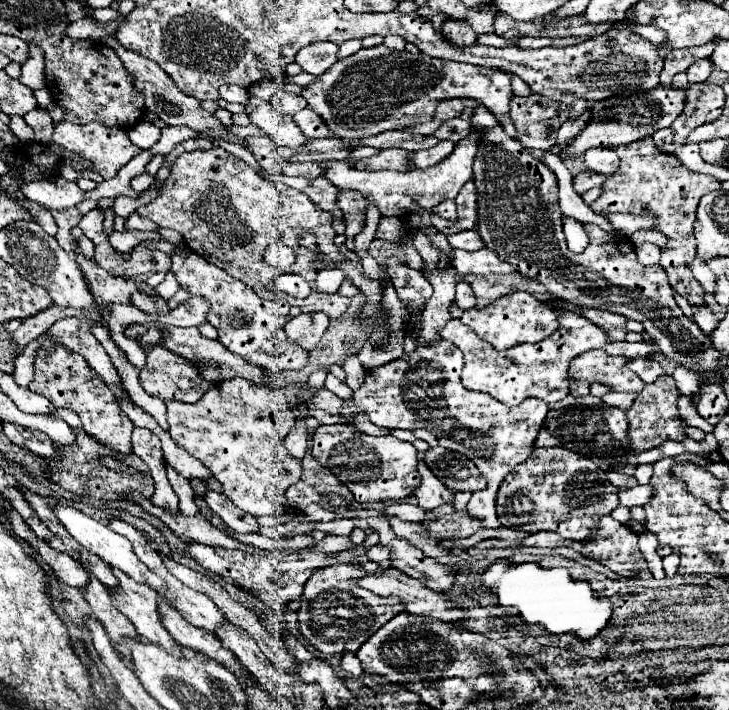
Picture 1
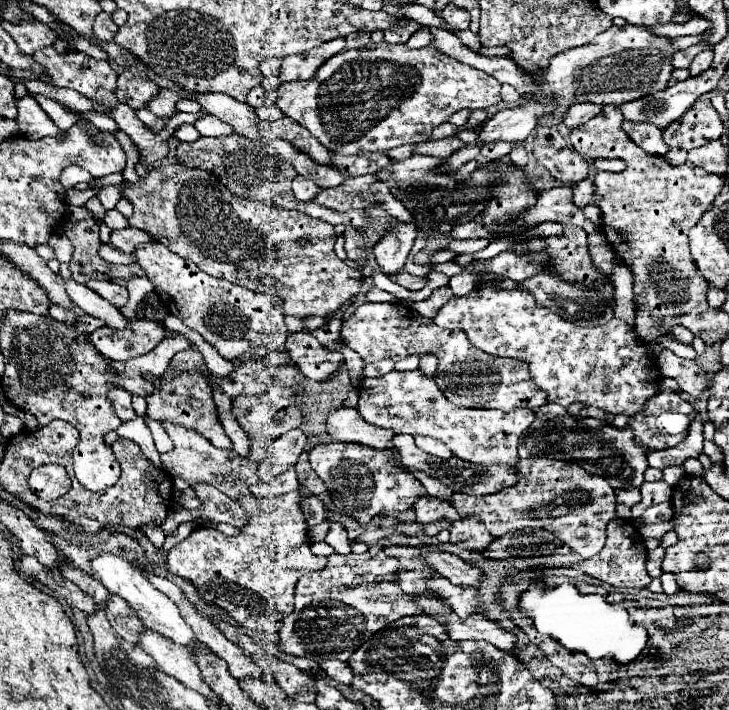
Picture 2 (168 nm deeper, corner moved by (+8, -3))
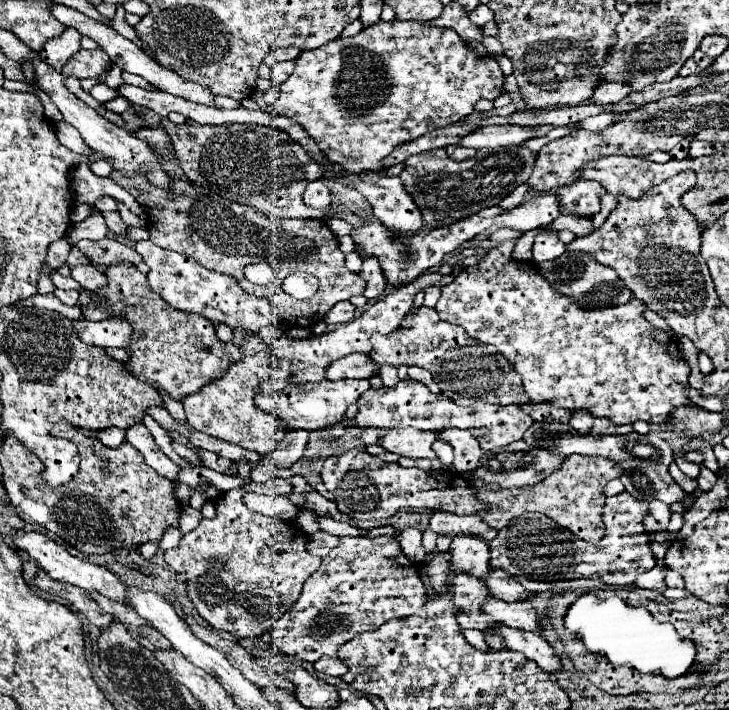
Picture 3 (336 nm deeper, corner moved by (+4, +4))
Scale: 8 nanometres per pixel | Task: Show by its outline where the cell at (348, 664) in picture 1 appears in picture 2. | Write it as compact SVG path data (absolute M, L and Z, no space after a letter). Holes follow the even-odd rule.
M321 661L319 667L327 673L327 677L331 677L333 681L337 683L345 683L349 685L351 679L353 679L353 673L351 673L351 667L343 661Z

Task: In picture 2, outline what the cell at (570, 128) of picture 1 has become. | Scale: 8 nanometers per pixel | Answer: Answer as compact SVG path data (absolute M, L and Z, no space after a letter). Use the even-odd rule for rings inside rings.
M577 103L577 105L571 105L569 111L565 113L563 117L563 123L573 129L573 127L579 127L583 123L587 123L589 119L593 119L595 115L599 115L603 107L597 105L597 103Z

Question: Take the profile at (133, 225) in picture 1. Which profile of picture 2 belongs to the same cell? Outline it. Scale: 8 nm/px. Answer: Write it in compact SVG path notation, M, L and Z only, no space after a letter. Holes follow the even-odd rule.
M117 209L107 211L105 217L103 217L103 223L109 225L111 229L121 229L121 227L127 227L127 225L129 225L129 221L127 221L127 219L117 211Z

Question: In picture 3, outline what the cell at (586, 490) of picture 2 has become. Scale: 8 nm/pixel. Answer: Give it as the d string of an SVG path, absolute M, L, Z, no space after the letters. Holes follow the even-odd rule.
M571 454L565 458L559 470L555 470L551 476L545 480L527 486L527 488L509 488L509 490L485 490L485 488L475 488L477 500L487 504L487 510L479 512L481 520L485 520L491 528L501 530L509 524L509 520L529 514L529 512L541 512L555 520L559 526L571 530L577 538L597 544L605 536L605 524L603 524L603 506L605 506L605 484L609 480L619 478L621 468L613 464L613 460L605 458L589 458L589 456L579 456Z

